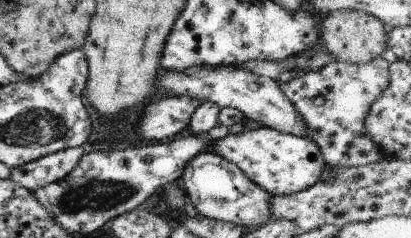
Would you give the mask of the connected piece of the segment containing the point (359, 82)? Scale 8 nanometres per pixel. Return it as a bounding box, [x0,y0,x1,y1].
[279,56,390,169]

